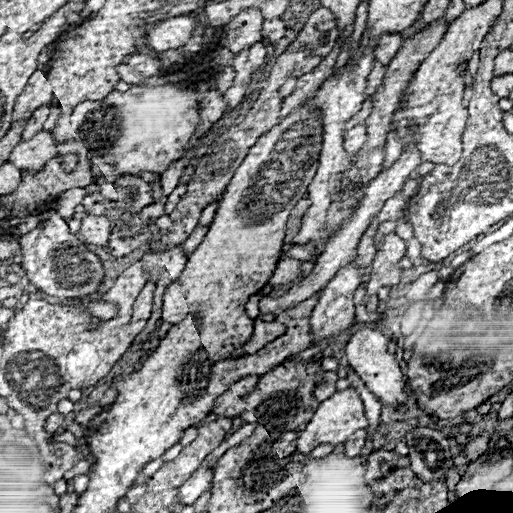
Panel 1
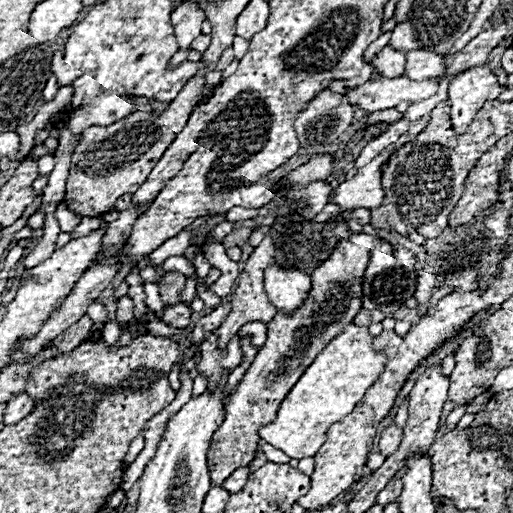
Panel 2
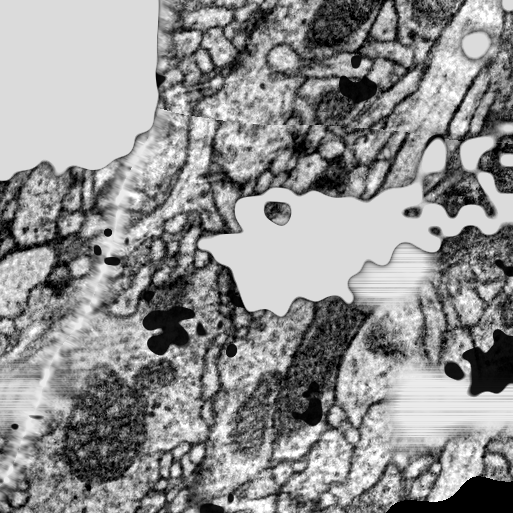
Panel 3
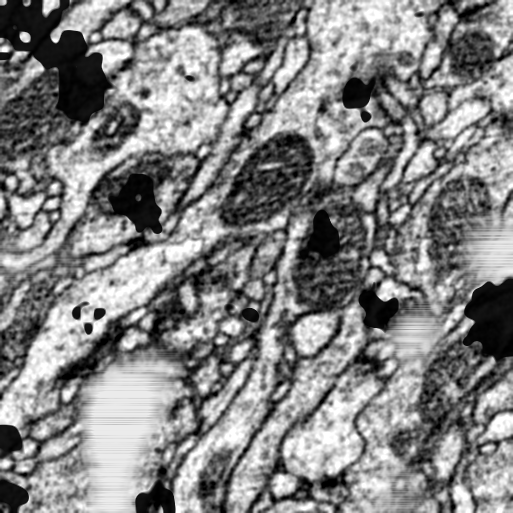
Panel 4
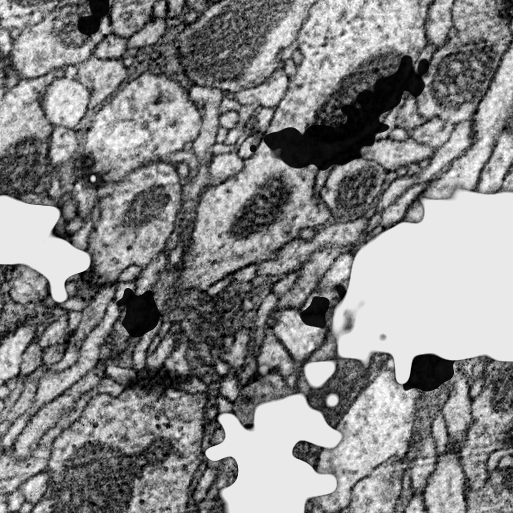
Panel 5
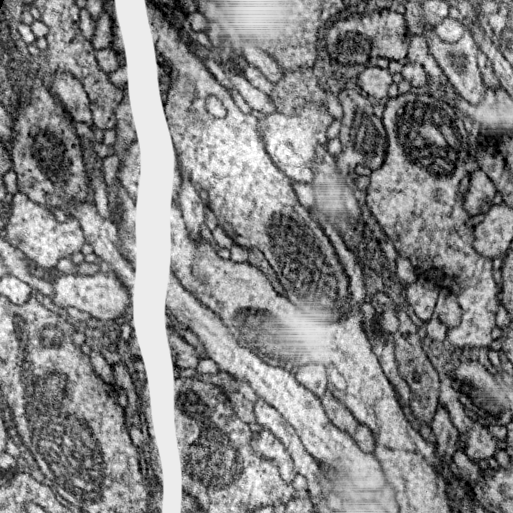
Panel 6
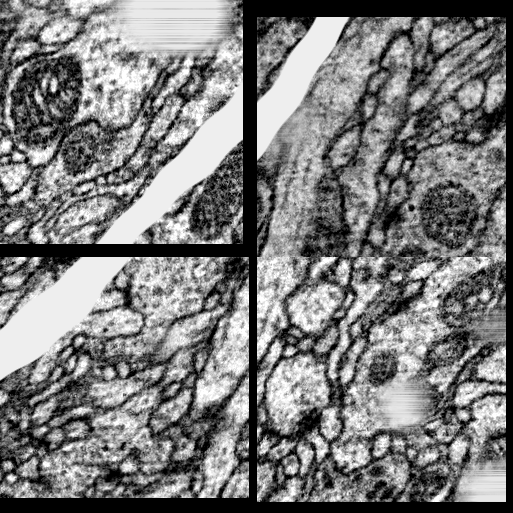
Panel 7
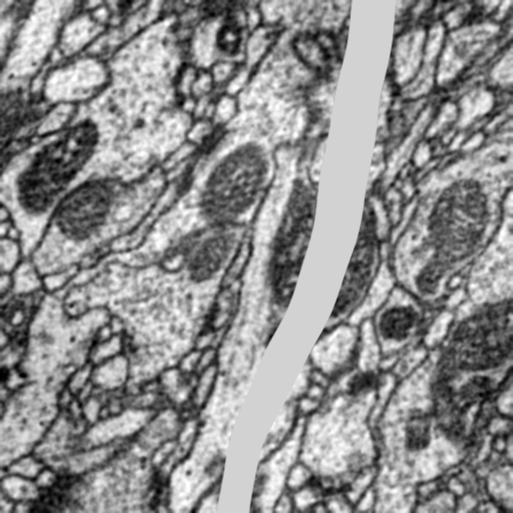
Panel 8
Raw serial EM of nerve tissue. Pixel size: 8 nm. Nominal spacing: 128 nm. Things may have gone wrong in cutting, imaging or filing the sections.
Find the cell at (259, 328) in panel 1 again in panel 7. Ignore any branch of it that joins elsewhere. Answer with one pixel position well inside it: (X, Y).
(120, 431)

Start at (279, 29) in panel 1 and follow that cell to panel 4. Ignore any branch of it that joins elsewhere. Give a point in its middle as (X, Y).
(239, 81)

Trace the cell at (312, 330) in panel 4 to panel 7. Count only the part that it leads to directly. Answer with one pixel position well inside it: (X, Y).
(311, 309)

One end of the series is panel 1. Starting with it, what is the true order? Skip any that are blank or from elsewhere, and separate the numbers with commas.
1, 6, 7, 8, 4, 2, 5, 3

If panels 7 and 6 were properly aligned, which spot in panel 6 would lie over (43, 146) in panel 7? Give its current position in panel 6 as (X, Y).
(395, 115)

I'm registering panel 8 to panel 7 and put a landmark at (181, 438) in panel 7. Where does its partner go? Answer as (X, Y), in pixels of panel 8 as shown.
(188, 492)

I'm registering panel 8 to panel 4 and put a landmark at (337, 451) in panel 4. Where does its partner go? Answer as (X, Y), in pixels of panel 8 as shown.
(355, 458)

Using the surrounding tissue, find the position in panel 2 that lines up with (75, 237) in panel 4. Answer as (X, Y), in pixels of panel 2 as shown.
(57, 201)

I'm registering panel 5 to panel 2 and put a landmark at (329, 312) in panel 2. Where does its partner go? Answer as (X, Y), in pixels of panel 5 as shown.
(351, 367)

